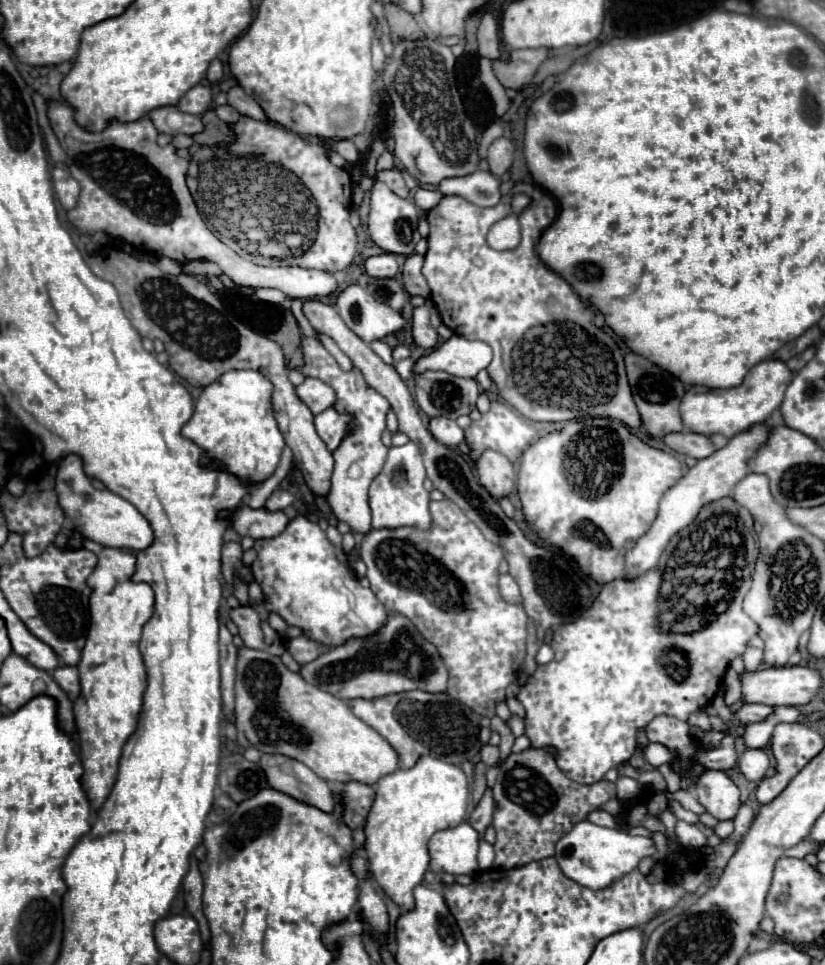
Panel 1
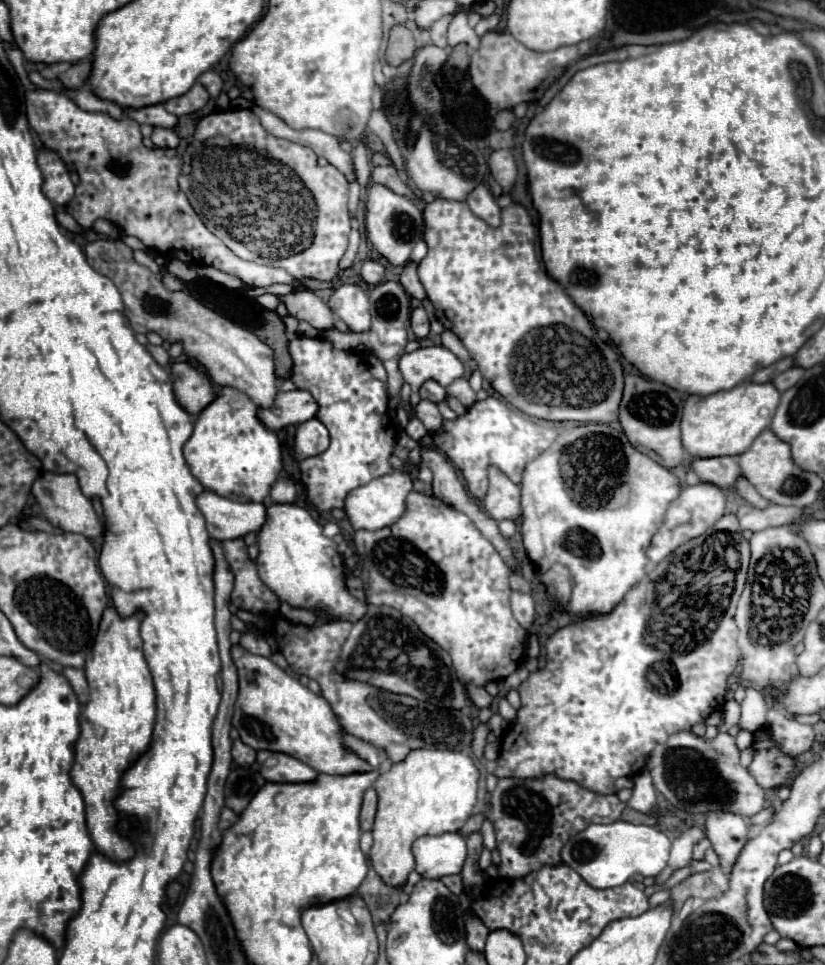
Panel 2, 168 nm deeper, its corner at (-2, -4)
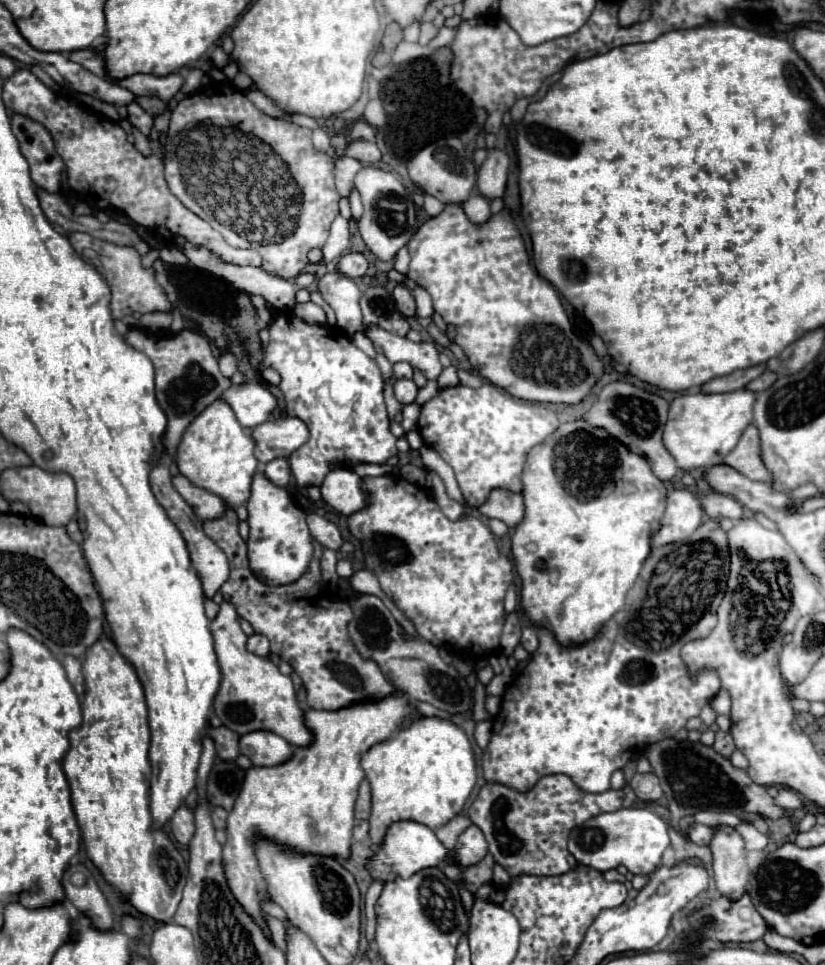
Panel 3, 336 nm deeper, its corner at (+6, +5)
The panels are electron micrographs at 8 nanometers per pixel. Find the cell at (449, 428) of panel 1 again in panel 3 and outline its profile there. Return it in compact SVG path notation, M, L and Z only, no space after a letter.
M400 379L400 381L396 381L396 385L394 385L394 395L396 395L396 399L398 399L400 403L410 405L410 403L416 401L418 387L416 387L414 381L402 381L402 379Z

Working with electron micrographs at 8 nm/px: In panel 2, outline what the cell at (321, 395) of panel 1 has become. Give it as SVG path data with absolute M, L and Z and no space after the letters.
M292 390L292 392L278 392L278 402L274 402L274 410L258 408L260 422L268 428L278 432L290 424L302 424L314 418L318 404L306 390Z

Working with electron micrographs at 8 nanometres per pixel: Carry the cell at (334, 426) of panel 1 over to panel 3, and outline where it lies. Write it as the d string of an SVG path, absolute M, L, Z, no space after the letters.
M282 417L276 421L266 421L254 429L256 451L260 465L270 463L276 457L290 457L310 439L308 425L298 417Z

